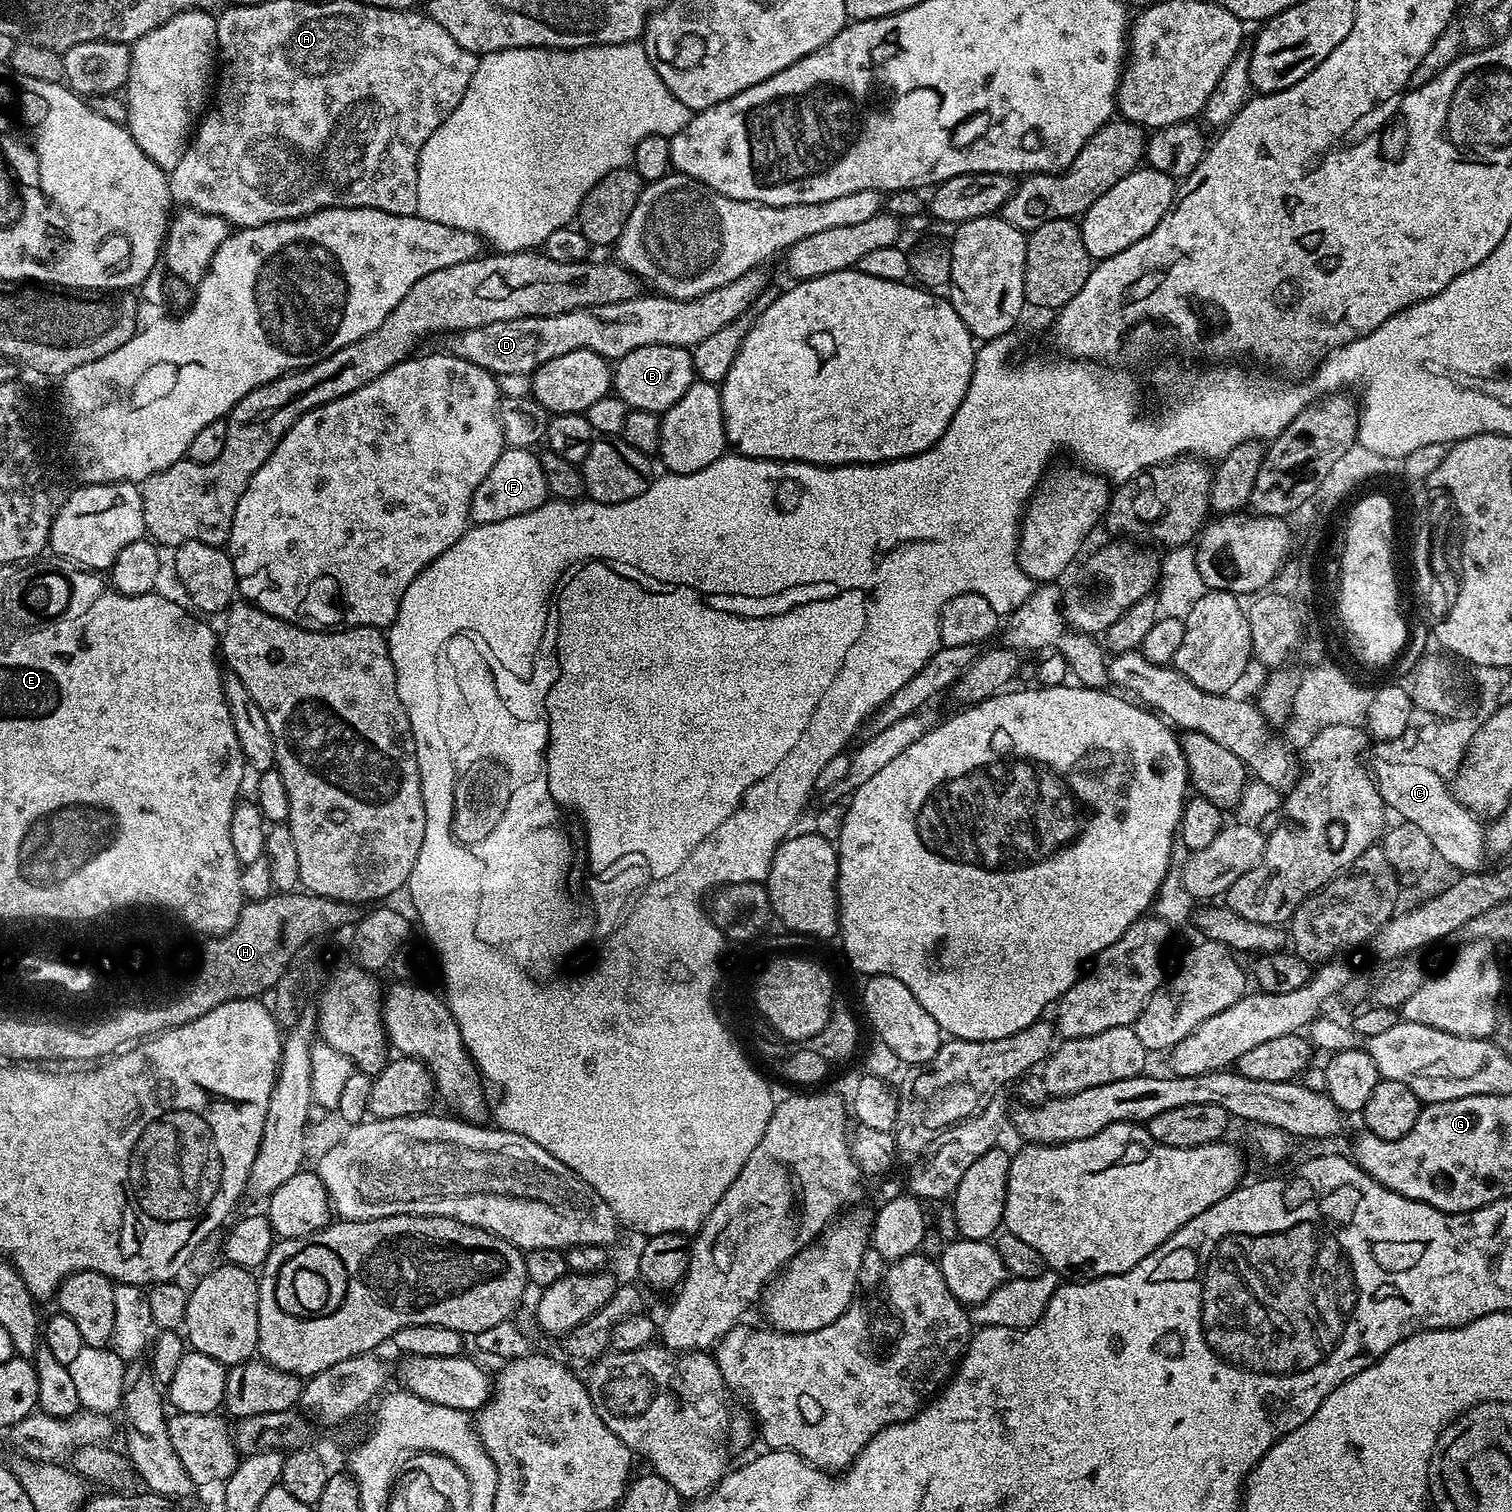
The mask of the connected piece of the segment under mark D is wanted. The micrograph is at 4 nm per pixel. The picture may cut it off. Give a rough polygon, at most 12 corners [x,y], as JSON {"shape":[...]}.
{"shape":[[753,270],[710,294],[637,294],[447,337],[493,376],[574,350],[693,349],[761,299]]}

